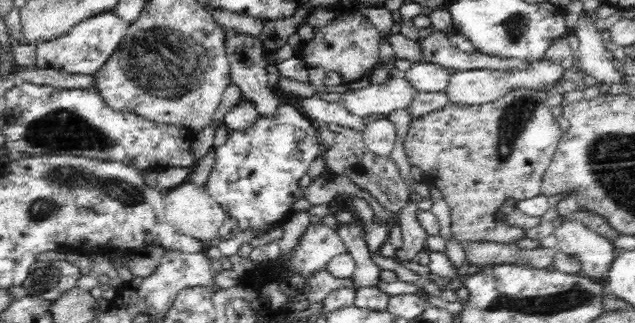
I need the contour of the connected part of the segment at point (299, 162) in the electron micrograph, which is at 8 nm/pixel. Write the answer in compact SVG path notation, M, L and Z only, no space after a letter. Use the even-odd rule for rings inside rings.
M284 102L281 107L277 109L276 113L273 115L259 115L259 119L256 121L256 124L253 124L251 127L245 128L243 131L234 131L233 133L228 134L228 139L226 139L226 143L224 145L220 145L220 147L215 148L214 155L214 163L212 171L209 174L207 182L204 184L205 191L212 197L214 202L217 202L228 217L236 219L238 222L238 226L240 229L244 231L244 229L270 229L270 227L278 227L278 225L282 225L282 221L286 220L286 217L290 217L288 213L293 211L293 205L297 200L303 198L303 191L298 184L298 181L302 179L302 176L306 174L308 171L308 167L310 167L310 163L318 157L318 155L322 154L320 149L321 140L320 135L318 134L318 129L315 123L306 115L304 112L297 107L297 105L292 105L291 103Z

